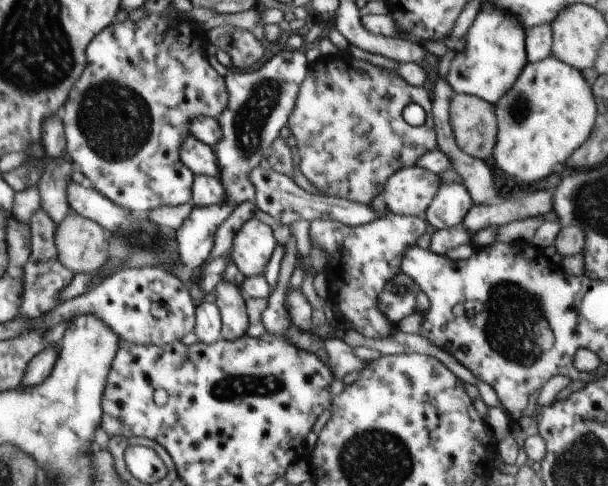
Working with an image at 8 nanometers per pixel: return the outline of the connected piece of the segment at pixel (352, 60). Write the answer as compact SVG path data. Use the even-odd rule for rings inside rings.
M345 49L340 51L335 56L323 57L319 56L309 64L309 74L306 75L305 82L301 84L301 90L298 92L297 102L294 104L294 110L290 112L289 123L287 126L291 130L291 134L296 140L296 147L298 152L298 167L299 172L314 186L316 194L323 195L324 197L337 197L338 199L345 199L351 202L367 205L371 202L372 198L379 195L385 187L386 180L402 168L410 167L417 163L426 152L434 151L437 149L437 133L433 132L434 120L431 120L431 111L433 110L432 102L429 102L429 94L423 90L423 87L414 87L409 85L399 73L389 71L379 67L379 64L371 64L363 59L356 59L355 56L350 55ZM410 102L417 103L424 110L425 119L423 124L412 127L407 122L403 121L401 117L401 110Z

